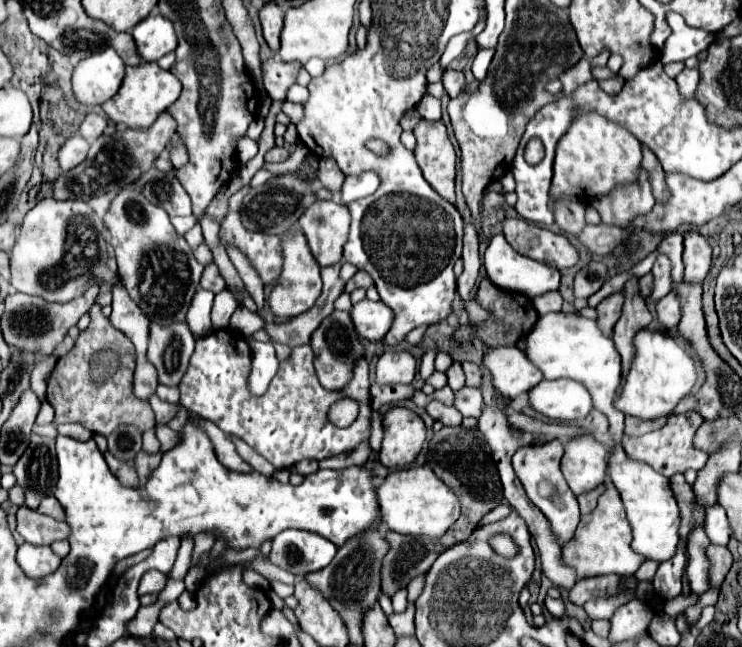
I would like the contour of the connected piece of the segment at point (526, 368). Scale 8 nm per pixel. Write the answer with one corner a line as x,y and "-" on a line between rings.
491,347
483,351
481,365
489,371
495,391
507,399
527,393
543,379
541,371
517,347

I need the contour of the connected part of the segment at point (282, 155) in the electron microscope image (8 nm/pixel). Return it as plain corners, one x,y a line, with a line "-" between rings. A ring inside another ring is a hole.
273,147
273,149
269,149
267,153
265,153
265,161
267,163
277,163
277,161
285,161
289,157
289,151
285,149
285,147

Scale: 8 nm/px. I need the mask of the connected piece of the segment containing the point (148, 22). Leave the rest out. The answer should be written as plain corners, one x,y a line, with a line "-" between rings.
151,13
139,23
133,29
133,39
143,61
159,61
163,55
175,51
177,47
173,23
169,23
169,19
161,17
159,13

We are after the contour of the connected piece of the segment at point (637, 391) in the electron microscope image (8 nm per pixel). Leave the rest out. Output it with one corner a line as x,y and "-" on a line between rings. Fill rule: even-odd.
641,329
633,337
635,357
631,361
631,369
625,377
625,387
613,399
613,407
625,415
633,415
639,419
659,419
669,415
675,405
691,393
695,385
695,367
691,353
677,343
675,337
663,331

